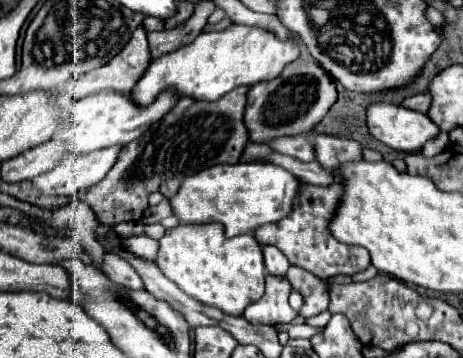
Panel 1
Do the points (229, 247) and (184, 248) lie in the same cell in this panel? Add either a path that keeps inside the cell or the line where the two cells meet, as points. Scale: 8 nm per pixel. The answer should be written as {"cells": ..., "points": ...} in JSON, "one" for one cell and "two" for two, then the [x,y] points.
{"cells":"one","points":[[227,273],[202,254],[184,249]]}

